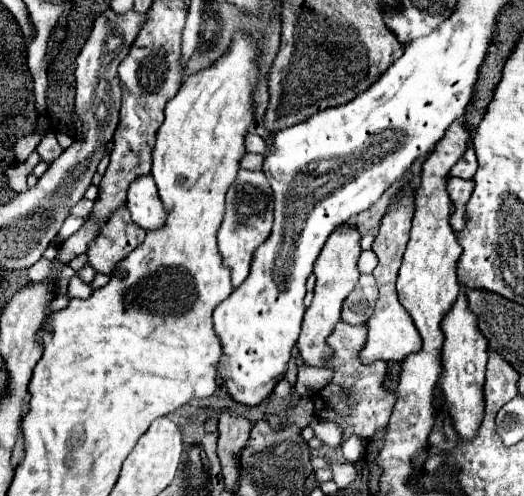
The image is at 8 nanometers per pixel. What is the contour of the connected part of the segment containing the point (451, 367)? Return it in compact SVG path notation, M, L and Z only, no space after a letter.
M460 291L458 299L450 307L450 313L442 317L442 333L444 333L444 343L442 343L442 377L440 385L446 395L446 405L444 409L454 417L456 429L462 437L470 439L478 431L478 421L482 421L484 405L482 405L482 385L484 385L484 373L486 373L486 349L488 341L478 329L478 319L476 315L468 309L466 293Z

